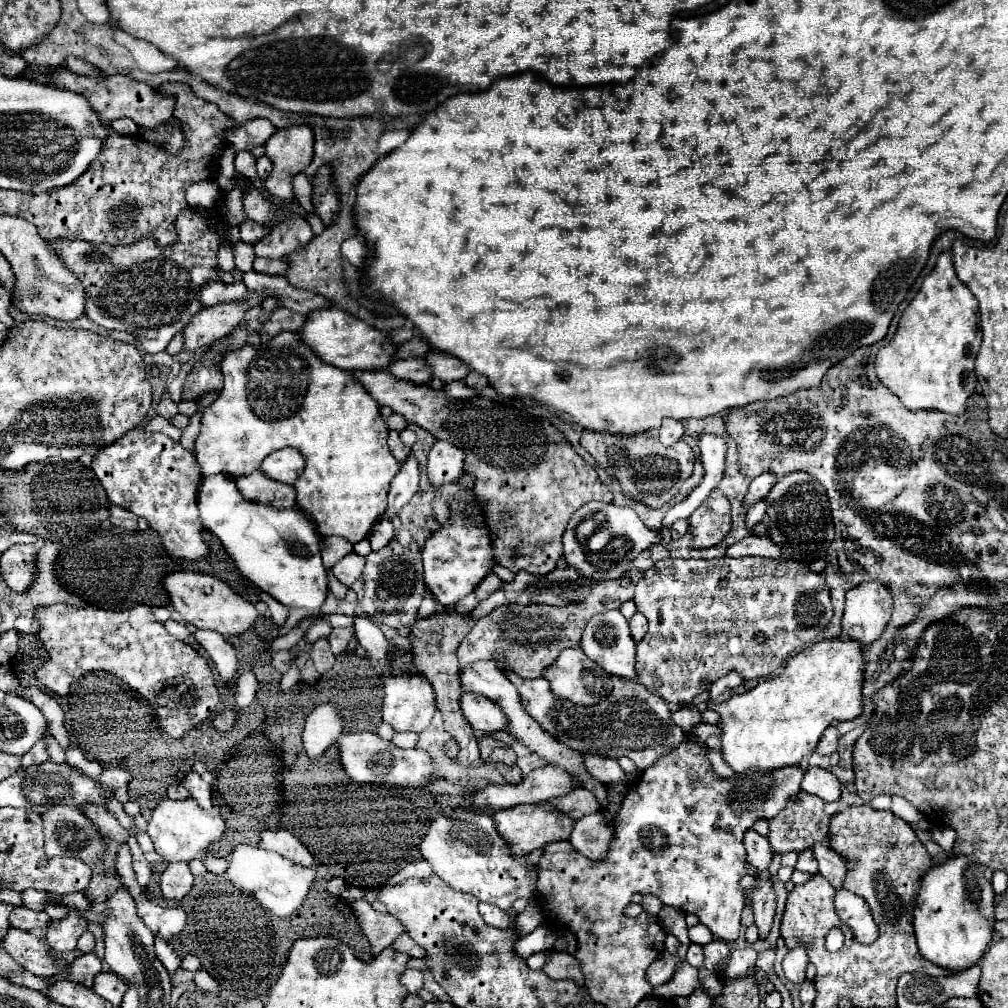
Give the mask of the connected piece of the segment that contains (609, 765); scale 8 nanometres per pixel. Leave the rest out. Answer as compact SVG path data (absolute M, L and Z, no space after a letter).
M586 756L586 766L590 768L590 774L594 774L594 778L602 780L604 784L620 784L620 786L628 786L628 776L626 772L620 768L620 764L614 758L602 758L602 756Z

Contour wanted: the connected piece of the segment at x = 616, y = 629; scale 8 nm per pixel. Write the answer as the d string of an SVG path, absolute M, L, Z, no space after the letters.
M610 610L604 614L592 616L582 632L580 648L586 652L586 656L590 660L594 660L608 674L618 674L618 676L630 678L630 680L636 676L636 670L634 670L636 642L632 640L630 630L628 630L628 620L620 614L620 610Z

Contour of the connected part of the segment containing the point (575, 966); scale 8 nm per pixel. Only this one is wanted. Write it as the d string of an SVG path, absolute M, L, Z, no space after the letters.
M552 952L548 964L544 966L544 972L550 978L568 978L568 980L574 980L578 986L584 986L582 964L578 962L576 956L570 956L564 952Z

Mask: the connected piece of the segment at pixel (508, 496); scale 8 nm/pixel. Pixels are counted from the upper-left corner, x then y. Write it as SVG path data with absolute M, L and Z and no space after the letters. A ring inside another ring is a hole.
M354 370L350 374L362 382L380 406L390 406L396 414L418 424L436 440L454 442L454 446L464 450L464 472L474 476L474 498L486 502L484 514L494 538L494 558L500 566L512 572L526 570L530 574L548 574L554 570L558 558L562 556L562 530L566 528L570 516L590 500L612 502L612 494L606 492L596 470L576 454L570 442L550 424L548 418L540 416L542 410L534 410L514 398L492 400L474 396L468 400L452 400L444 392L432 390L428 384L402 382L398 378L390 378L384 370ZM512 550L518 550L516 560L510 558Z

